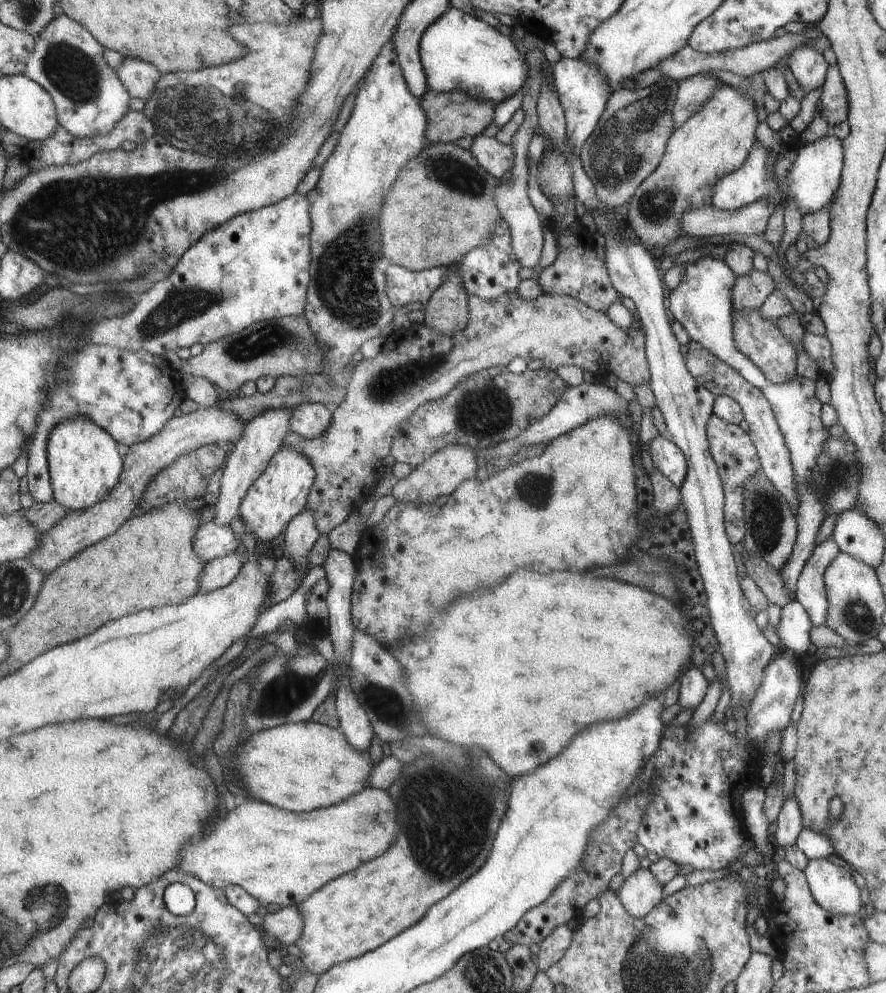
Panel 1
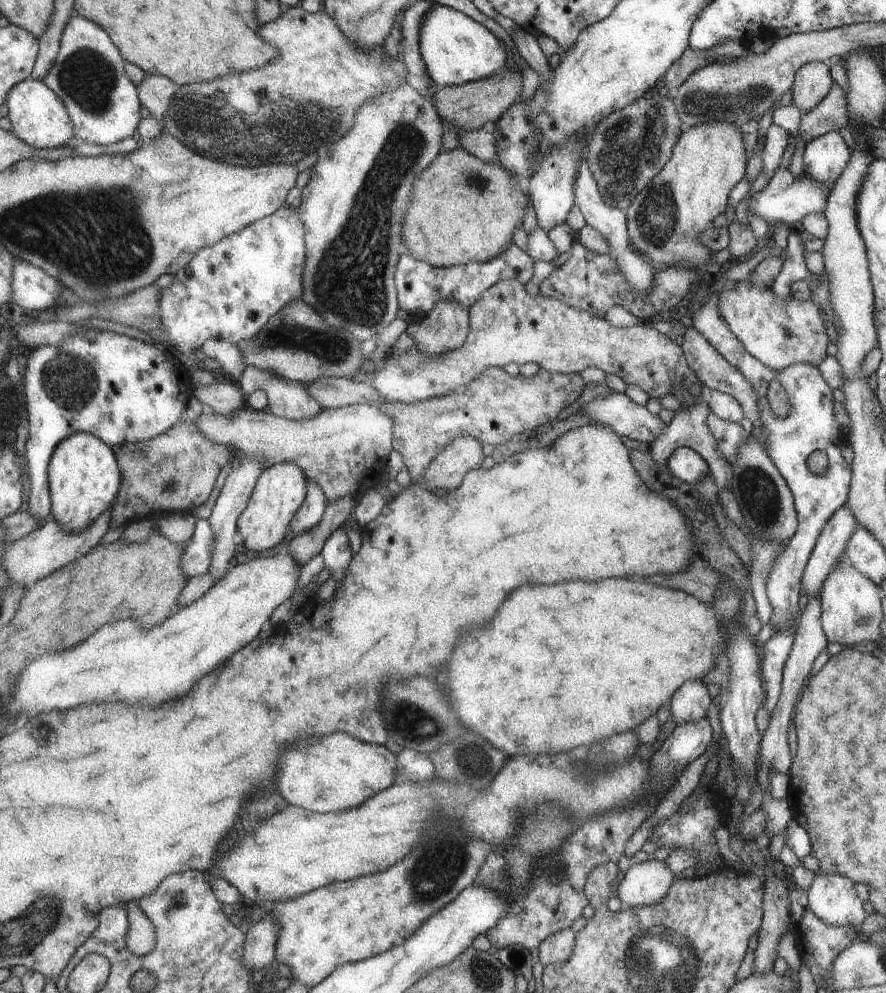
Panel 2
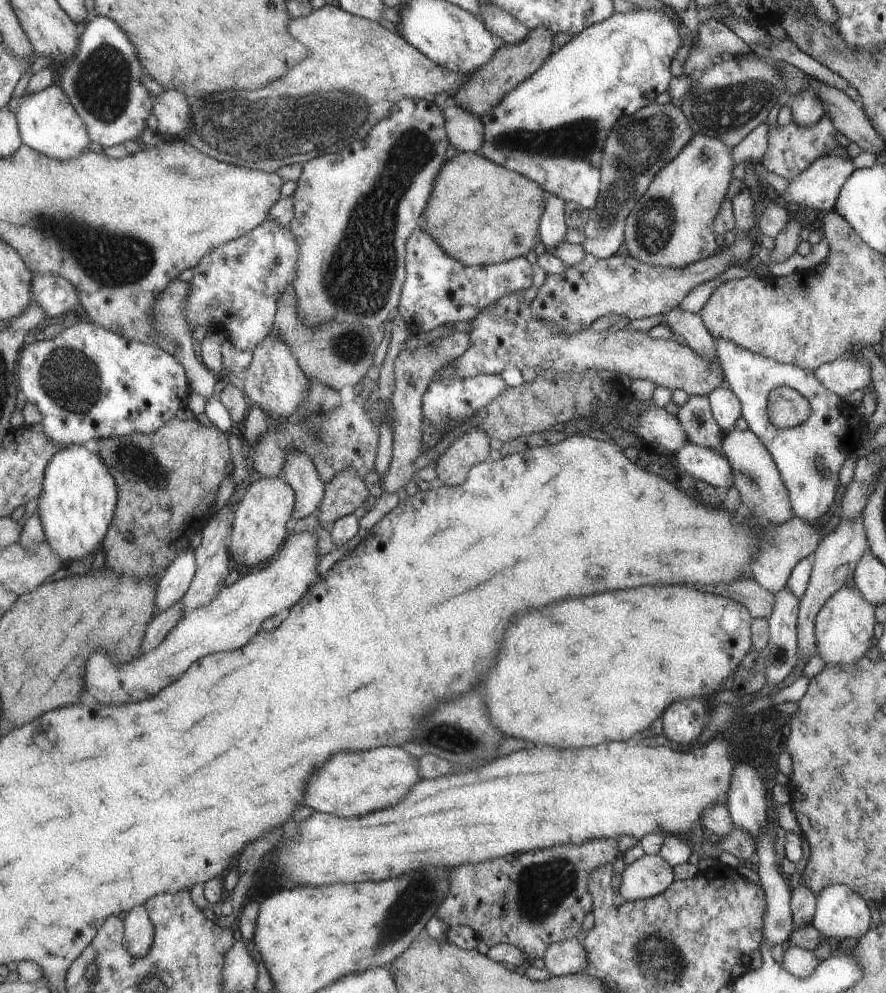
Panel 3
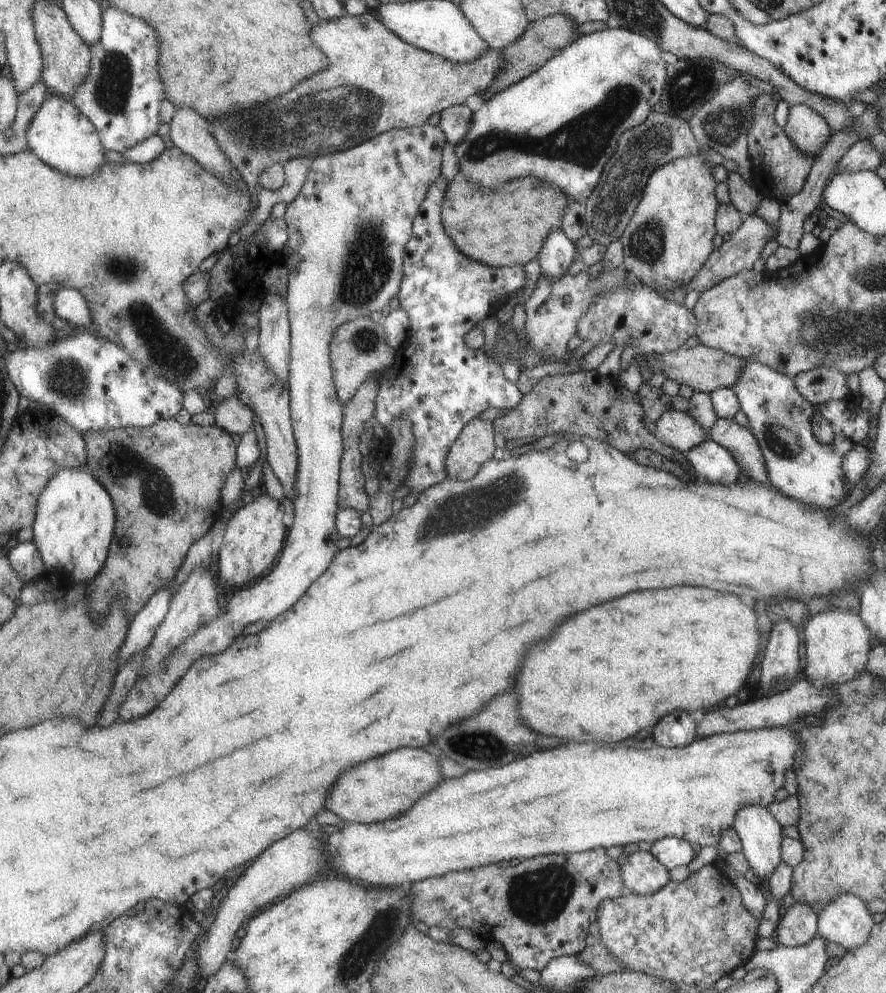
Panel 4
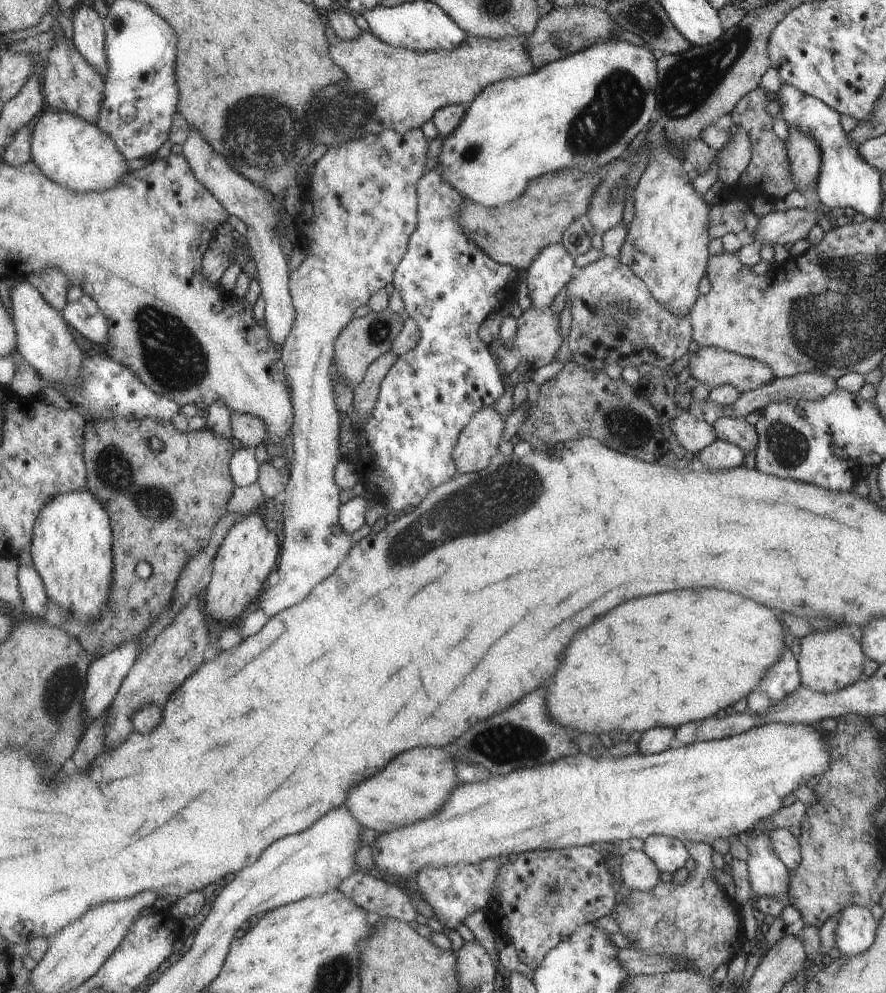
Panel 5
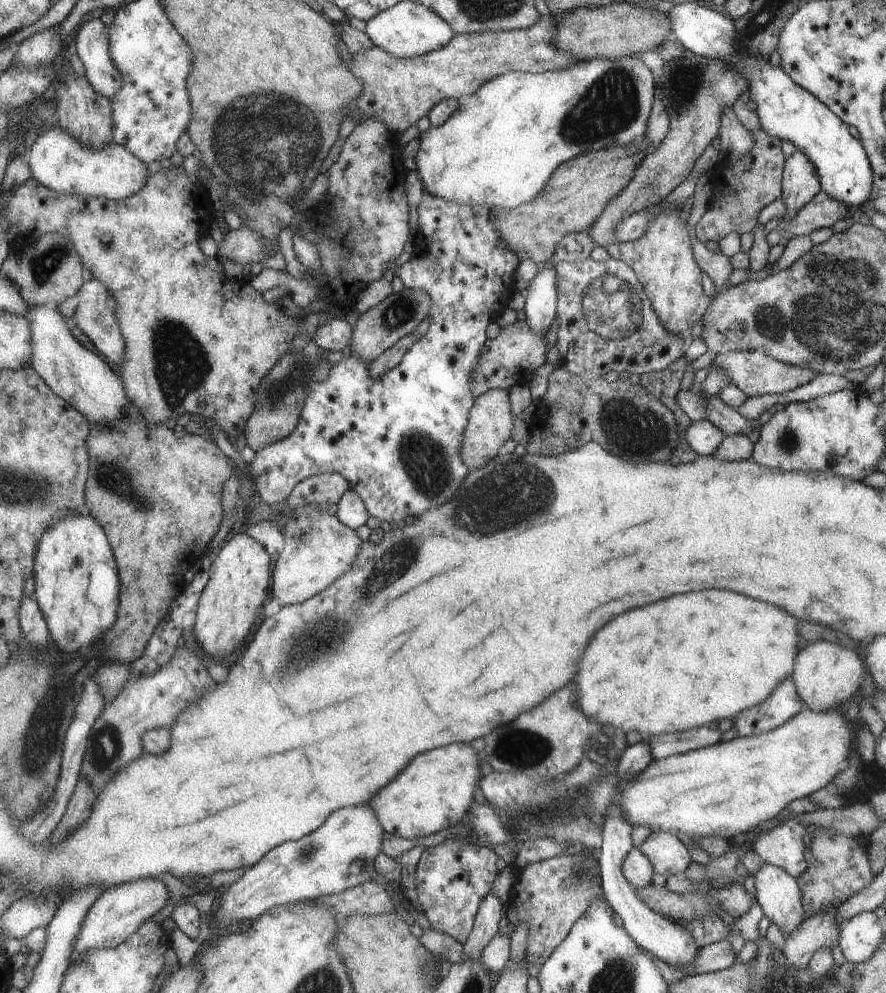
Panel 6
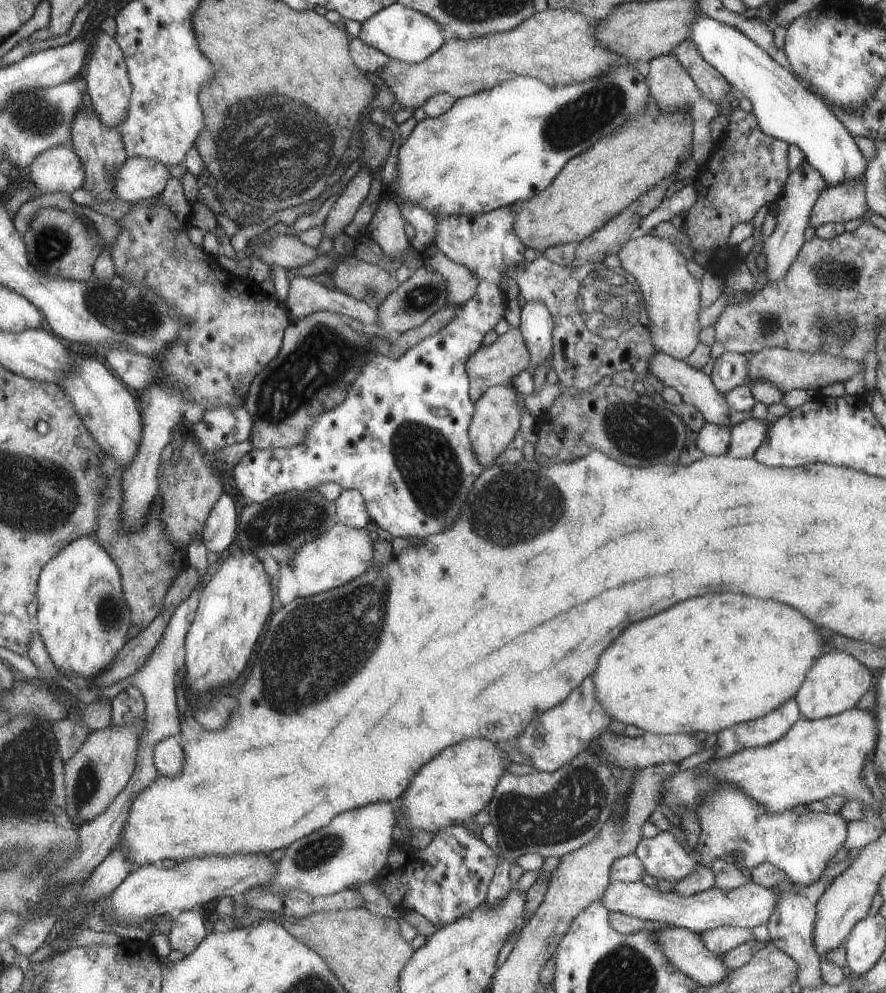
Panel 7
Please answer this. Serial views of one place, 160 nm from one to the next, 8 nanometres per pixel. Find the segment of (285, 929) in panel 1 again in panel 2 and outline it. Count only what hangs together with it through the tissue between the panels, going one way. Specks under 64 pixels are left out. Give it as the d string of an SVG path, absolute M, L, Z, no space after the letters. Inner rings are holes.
M270 912L244 934L244 967L252 972L261 970L274 960L276 947L276 921Z

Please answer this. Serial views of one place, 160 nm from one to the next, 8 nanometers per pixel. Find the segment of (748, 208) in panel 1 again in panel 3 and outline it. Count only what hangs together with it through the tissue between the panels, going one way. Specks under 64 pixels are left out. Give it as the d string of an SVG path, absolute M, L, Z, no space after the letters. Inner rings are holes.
M825 155L816 158L803 173L788 182L780 196L788 209L802 204L811 210L831 210L843 181L852 170L848 156Z

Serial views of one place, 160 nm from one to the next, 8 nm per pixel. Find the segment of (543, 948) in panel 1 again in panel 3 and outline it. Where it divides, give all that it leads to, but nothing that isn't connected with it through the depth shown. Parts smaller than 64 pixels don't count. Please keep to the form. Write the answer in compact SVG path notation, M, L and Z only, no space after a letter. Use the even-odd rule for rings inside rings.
M570 938L549 946L543 958L544 968L553 975L584 972L588 968L586 950L579 939Z

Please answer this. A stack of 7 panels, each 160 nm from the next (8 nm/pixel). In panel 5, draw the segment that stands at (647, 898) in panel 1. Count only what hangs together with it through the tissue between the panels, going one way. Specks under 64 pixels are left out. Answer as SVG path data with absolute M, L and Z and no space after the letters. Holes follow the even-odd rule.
M625 848L620 859L620 880L623 882L626 891L646 891L652 889L659 881L661 873L643 850Z

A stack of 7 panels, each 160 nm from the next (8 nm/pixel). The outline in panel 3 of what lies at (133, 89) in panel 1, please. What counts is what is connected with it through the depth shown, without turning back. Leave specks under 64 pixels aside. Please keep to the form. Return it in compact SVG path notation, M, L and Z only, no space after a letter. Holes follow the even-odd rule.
M163 89L158 97L150 99L157 121L157 134L183 137L190 128L189 99L173 89Z

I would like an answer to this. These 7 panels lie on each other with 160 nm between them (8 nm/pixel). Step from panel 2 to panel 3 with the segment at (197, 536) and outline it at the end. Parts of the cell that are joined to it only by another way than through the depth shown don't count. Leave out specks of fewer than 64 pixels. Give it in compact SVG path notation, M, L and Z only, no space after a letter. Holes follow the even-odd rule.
M188 546L164 570L156 582L156 596L153 603L153 617L173 603L179 602L185 594L196 569L195 551Z

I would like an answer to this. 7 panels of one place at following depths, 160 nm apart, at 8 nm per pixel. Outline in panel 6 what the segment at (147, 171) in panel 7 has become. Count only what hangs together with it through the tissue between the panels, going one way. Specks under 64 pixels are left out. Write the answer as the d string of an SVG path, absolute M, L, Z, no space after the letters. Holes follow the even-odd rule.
M57 124L41 130L32 147L28 148L28 160L37 181L49 189L67 195L89 195L107 199L123 200L137 193L148 178L146 164L137 159L117 142L105 146L87 146Z

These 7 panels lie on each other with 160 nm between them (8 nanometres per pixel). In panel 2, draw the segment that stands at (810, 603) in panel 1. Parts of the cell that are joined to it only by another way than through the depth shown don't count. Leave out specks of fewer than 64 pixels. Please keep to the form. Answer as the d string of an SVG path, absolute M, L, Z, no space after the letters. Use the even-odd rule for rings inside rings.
M845 504L837 508L825 521L824 529L817 538L800 580L809 599L819 595L825 577L843 554L848 538L859 526L857 519Z

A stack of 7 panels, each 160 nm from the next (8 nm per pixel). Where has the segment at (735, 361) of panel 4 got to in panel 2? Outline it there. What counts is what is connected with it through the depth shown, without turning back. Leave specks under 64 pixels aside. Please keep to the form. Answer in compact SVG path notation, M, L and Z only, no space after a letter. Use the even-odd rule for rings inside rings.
M505 279L491 286L467 311L468 333L458 349L428 359L413 346L406 354L394 360L388 356L383 362L376 364L377 370L373 371L369 381L382 401L412 403L429 397L446 395L465 388L469 381L487 368L503 368L509 363L522 365L528 362L534 362L546 371L561 374L579 373L588 367L597 367L605 374L619 376L626 384L636 384L648 394L649 398L663 397L672 390L674 383L693 397L703 396L702 394L706 392L704 384L696 377L694 370L689 369L683 348L672 342L669 336L659 334L645 323L637 322L633 326L615 328L607 324L602 317L574 309L558 300L542 297L540 294L537 296L527 294L523 284L516 280Z

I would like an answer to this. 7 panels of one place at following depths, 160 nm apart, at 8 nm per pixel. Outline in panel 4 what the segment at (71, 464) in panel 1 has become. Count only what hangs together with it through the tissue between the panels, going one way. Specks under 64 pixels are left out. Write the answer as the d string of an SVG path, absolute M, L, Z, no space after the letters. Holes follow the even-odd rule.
M88 464L83 467L64 467L48 482L38 502L36 521L33 526L33 540L42 552L43 560L55 576L69 574L71 580L84 583L85 588L100 576L108 561L109 549L115 537L117 522L116 503L105 485L92 473Z

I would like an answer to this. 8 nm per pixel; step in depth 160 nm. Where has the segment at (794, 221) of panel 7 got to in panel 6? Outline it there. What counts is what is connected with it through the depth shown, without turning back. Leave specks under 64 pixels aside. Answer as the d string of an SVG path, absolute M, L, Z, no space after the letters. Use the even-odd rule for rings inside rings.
M793 150L784 165L784 194L781 201L785 205L783 218L793 218L813 196L821 191L817 170L813 162L801 150Z

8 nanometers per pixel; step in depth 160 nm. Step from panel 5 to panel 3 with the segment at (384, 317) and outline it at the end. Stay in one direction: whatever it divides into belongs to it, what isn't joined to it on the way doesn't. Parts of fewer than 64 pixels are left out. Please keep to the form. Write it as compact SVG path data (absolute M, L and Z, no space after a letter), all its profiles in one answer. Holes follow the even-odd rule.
M289 282L284 288L284 291L280 292L279 297L276 298L275 320L272 324L271 333L277 333L278 337L293 350L298 365L301 366L302 371L309 380L320 382L330 389L339 390L345 384L347 386L357 384L364 375L367 375L373 369L372 362L375 354L374 350L377 345L371 339L372 329L362 324L336 323L335 321L316 325L311 329L304 327L300 323L300 319L296 316L296 293L292 284Z

